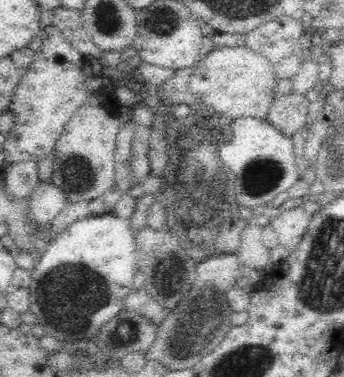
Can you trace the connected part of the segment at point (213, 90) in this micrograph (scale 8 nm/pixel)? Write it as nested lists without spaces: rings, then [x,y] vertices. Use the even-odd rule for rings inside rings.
[[[245,45],[215,46],[190,75],[188,91],[197,102],[226,119],[265,118],[278,94],[278,82],[271,62]]]

